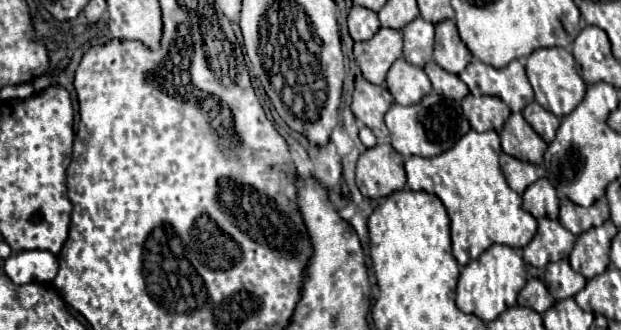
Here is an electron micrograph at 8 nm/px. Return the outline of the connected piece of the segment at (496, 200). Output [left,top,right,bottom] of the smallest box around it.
[404,131,536,267]

